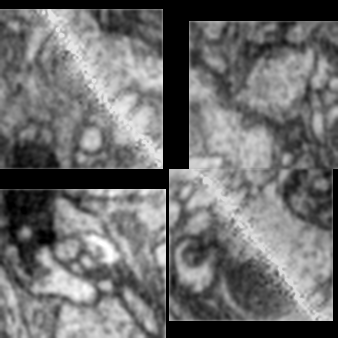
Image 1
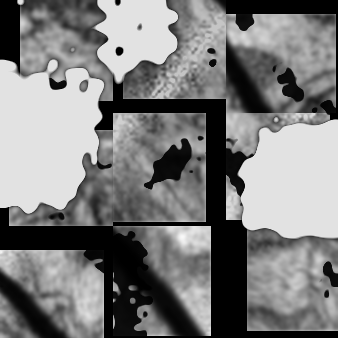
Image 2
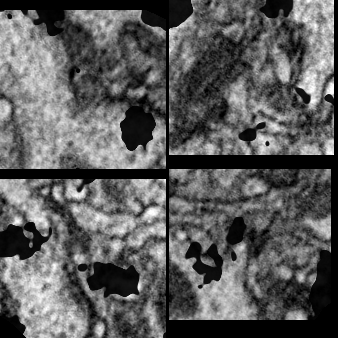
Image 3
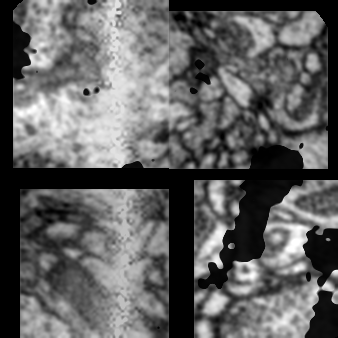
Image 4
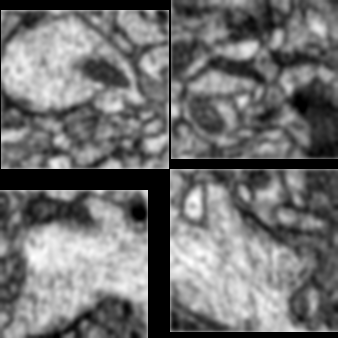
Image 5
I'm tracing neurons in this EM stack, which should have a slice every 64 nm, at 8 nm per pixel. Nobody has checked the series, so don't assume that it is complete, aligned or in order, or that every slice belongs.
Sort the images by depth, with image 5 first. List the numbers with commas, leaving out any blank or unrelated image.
5, 4, 3, 2, 1

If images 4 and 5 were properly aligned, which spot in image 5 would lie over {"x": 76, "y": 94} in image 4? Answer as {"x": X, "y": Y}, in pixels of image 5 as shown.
{"x": 198, "y": 300}

